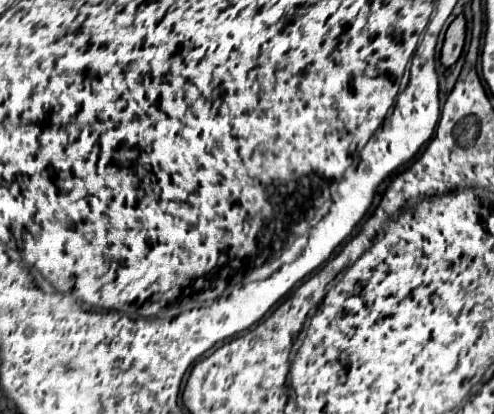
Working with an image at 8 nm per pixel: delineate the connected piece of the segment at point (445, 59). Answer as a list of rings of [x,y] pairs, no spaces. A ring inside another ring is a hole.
[[[458,16],[446,30],[444,46],[440,52],[440,62],[446,68],[456,64],[456,60],[460,58],[460,54],[464,50],[464,42],[466,42],[466,20],[464,20],[464,16]]]

